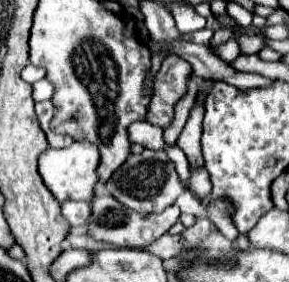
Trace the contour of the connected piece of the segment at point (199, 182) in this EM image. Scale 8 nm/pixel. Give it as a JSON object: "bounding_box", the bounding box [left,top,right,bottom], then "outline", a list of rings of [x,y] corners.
{"bounding_box":[191,168,211,198],"outline":[[[203,168],[197,172],[191,172],[191,188],[199,198],[205,198],[211,194],[211,180],[207,178],[207,172]]]}

